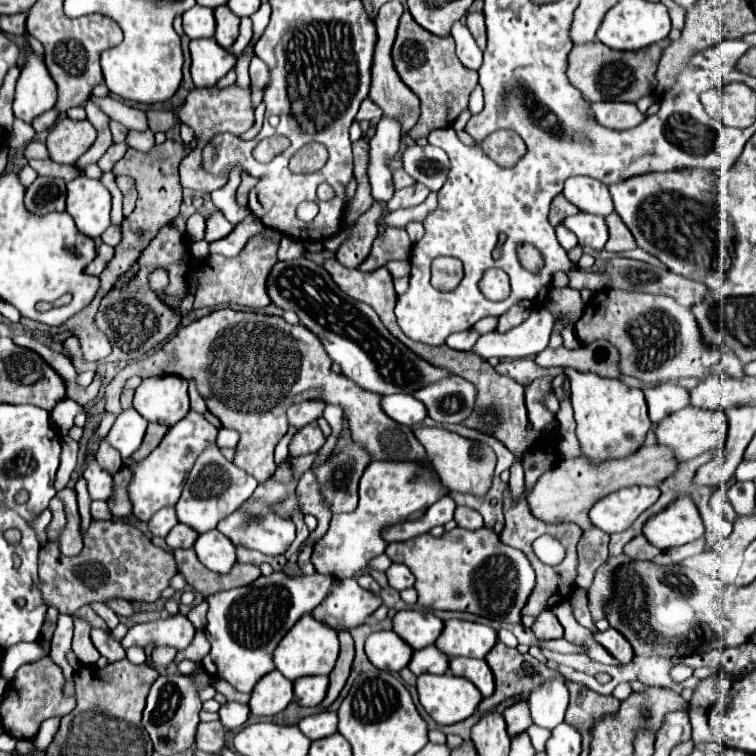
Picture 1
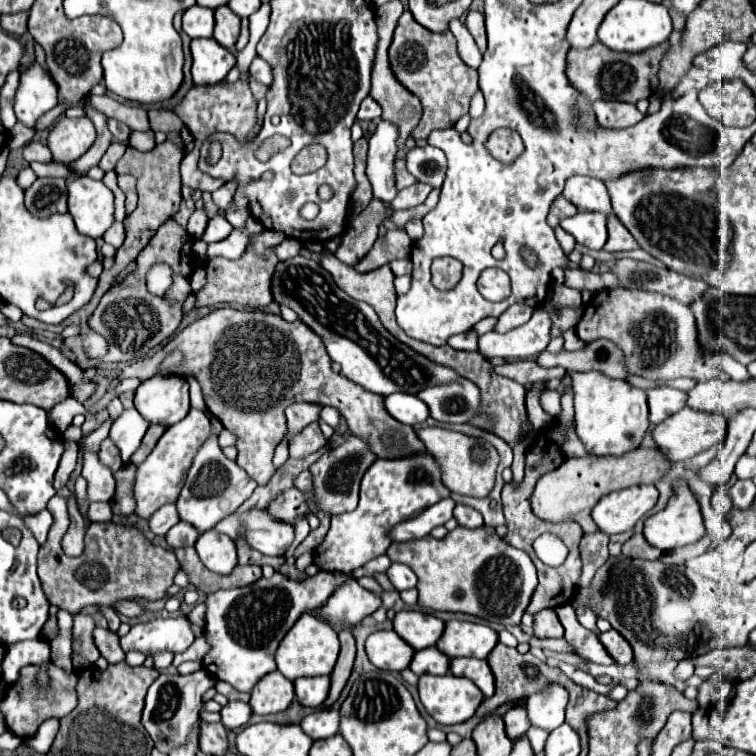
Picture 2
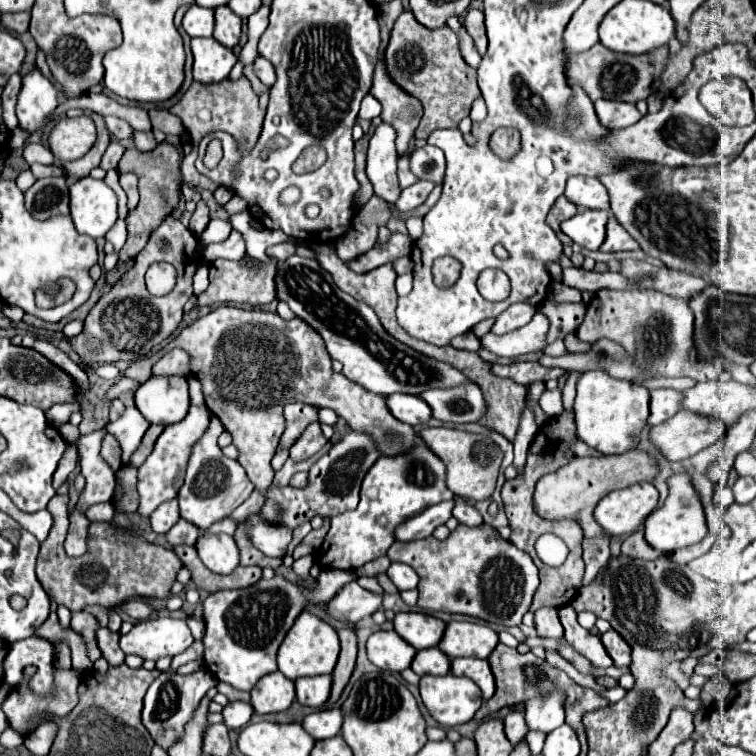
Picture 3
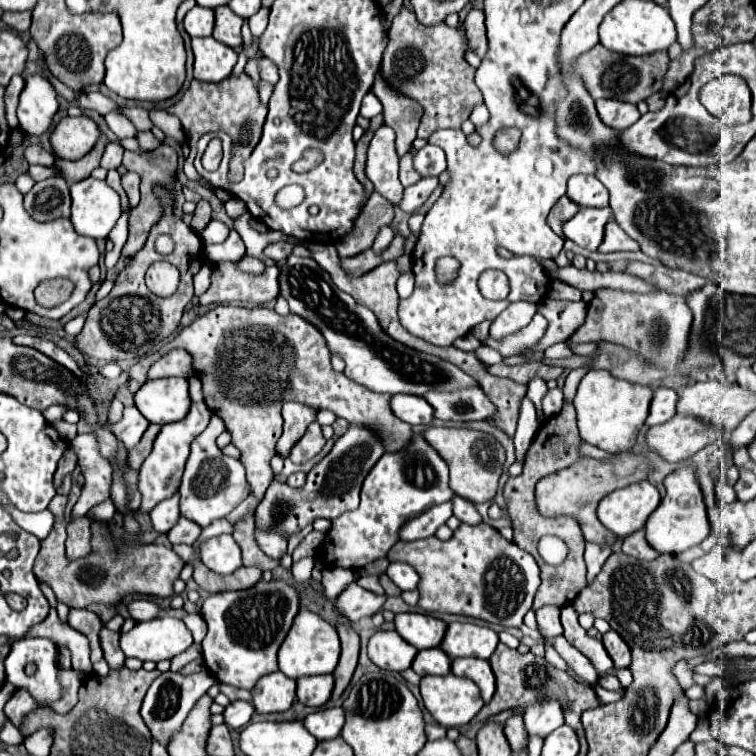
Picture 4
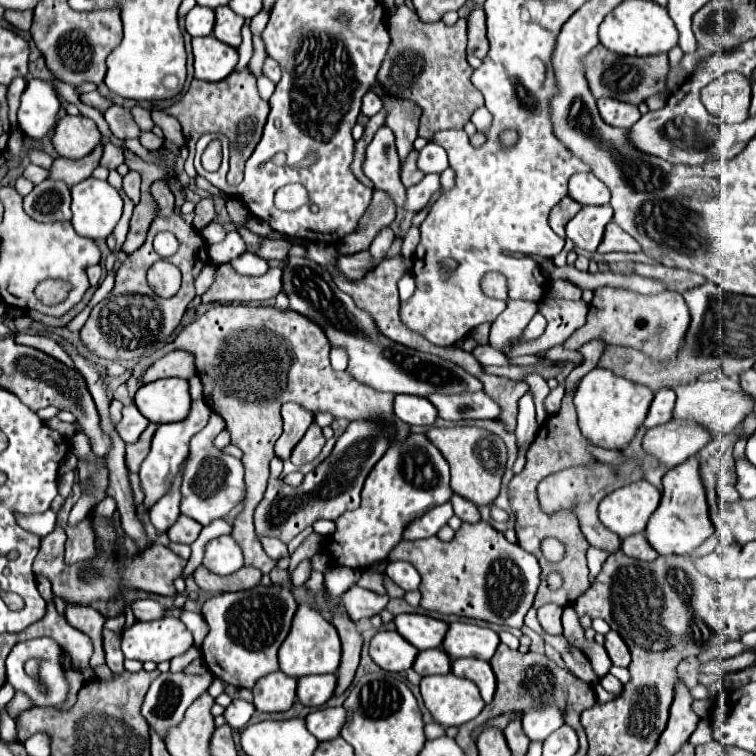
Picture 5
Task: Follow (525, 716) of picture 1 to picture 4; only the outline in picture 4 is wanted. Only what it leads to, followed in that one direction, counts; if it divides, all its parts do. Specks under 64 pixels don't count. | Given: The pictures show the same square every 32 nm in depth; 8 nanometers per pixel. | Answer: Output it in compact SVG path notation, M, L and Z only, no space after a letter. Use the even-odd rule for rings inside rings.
M514 714L506 720L504 724L504 734L512 746L512 750L520 750L528 744L528 734L526 734L526 728L524 728L524 720L522 720L522 714Z

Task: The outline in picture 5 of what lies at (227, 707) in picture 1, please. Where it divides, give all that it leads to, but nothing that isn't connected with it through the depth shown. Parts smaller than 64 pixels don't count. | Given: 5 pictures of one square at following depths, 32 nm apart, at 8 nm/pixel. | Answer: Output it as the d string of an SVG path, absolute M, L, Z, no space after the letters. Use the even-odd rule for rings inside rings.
M234 700L228 708L226 708L226 712L224 712L224 718L226 718L226 724L230 726L230 728L234 728L234 730L242 730L246 724L248 724L248 720L250 720L250 716L254 714L254 704L250 704L250 702L246 702L246 700Z

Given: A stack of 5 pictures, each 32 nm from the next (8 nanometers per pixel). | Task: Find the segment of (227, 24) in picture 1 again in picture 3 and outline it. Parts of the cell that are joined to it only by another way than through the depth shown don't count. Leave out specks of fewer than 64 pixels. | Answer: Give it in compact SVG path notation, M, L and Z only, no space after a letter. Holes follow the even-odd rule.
M220 6L216 8L216 26L214 26L214 38L224 44L226 48L236 48L240 40L240 28L242 20L228 8Z

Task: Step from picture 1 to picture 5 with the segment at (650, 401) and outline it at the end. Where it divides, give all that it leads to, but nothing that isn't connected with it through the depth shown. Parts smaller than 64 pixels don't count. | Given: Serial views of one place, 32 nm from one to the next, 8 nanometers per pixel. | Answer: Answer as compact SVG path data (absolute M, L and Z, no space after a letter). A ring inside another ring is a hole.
M660 388L660 392L654 394L654 400L652 400L650 410L648 410L648 416L644 420L644 426L652 428L652 426L660 426L660 424L668 422L672 418L672 412L674 412L674 402L676 402L674 390Z

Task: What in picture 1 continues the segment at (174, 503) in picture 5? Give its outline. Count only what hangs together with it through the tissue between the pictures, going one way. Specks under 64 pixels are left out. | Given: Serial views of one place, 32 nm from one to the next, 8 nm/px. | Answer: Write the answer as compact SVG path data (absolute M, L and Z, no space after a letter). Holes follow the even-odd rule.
M162 508L162 510L158 510L158 512L148 520L148 530L150 530L154 536L164 538L176 524L178 524L178 520L176 520L174 508Z

